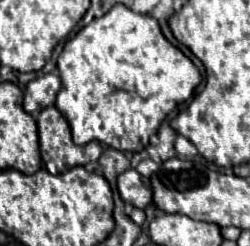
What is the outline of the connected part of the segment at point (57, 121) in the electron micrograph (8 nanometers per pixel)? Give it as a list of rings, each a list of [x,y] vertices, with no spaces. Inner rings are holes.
[[[46,107],[36,117],[38,135],[40,135],[40,155],[44,167],[52,173],[64,173],[70,167],[86,165],[99,159],[103,147],[92,141],[86,147],[78,147],[72,141],[68,121],[56,107]]]

